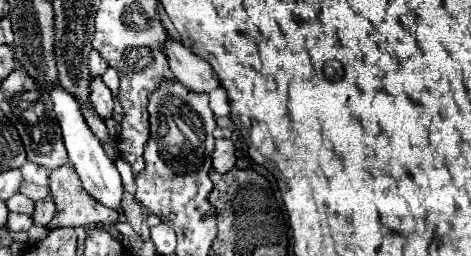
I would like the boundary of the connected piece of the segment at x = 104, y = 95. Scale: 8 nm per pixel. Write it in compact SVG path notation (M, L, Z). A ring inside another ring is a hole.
M94 76L90 82L90 102L94 104L94 110L106 120L112 116L112 92L110 88L104 84L104 80L100 76Z

